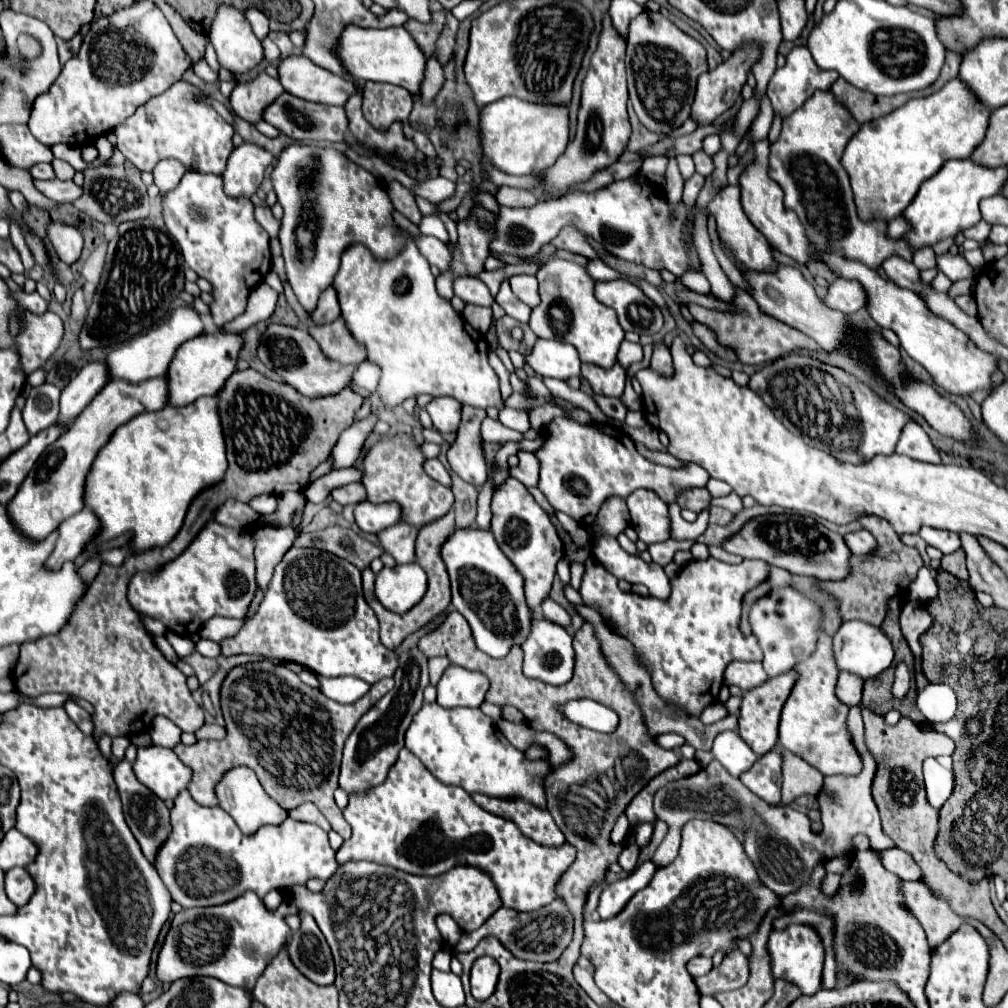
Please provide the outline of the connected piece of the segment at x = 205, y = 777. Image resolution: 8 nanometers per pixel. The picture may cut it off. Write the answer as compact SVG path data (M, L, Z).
M259 660L259 662L247 662L241 666L235 666L221 684L221 712L223 712L225 726L227 726L227 736L219 742L207 740L207 742L195 742L191 746L177 744L173 748L179 760L191 768L191 782L187 790L199 804L217 806L215 804L215 780L219 780L219 776L227 772L227 768L243 764L243 766L249 766L257 774L265 792L275 802L279 802L281 808L291 810L303 802L313 802L321 810L321 814L329 820L331 828L347 840L351 836L351 826L345 822L341 810L337 808L333 800L333 792L339 786L337 776L339 776L343 744L347 736L351 734L351 730L355 728L355 724L359 722L359 718L391 688L393 688L393 680L383 678L377 684L373 684L371 690L363 698L359 698L355 704L345 706L327 698L321 690L303 684L295 672L291 672L289 668L283 668L281 664Z

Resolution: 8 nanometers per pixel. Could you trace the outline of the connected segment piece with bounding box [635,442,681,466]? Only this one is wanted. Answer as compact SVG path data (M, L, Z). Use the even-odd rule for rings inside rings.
M635 444L637 446L637 450L647 458L647 460L651 460L651 462L657 462L657 464L663 464L663 466L679 466L681 462L679 460L675 460L675 458L671 458L669 456L669 452L663 452L663 450L649 450L649 448L645 448L643 444Z

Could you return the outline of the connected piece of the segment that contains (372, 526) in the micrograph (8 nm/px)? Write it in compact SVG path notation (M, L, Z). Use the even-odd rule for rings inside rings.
M363 500L355 506L355 522L363 532L377 534L383 528L389 528L391 524L401 520L403 520L403 512L397 502L371 504L369 500Z

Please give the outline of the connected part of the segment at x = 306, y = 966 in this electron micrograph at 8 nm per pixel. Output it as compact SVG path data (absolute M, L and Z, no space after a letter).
M309 912L301 914L301 928L291 934L289 954L293 964L315 984L333 984L335 968L331 950Z

